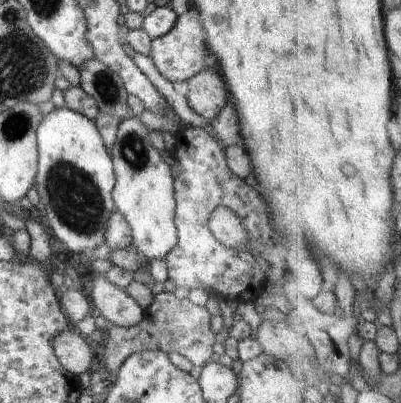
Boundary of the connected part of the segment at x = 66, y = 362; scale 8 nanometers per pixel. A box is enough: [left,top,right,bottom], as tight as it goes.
[53,328,93,376]

